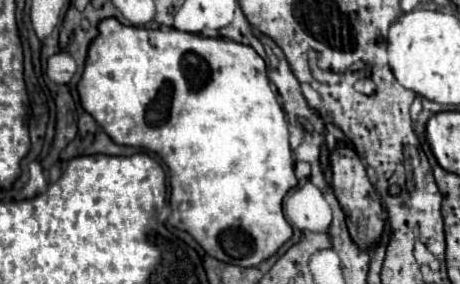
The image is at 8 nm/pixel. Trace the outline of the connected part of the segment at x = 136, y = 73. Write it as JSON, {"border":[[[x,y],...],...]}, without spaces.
{"border":[[[104,19],[100,25],[100,35],[94,45],[90,45],[84,75],[78,83],[78,93],[82,107],[98,121],[98,125],[116,141],[118,145],[132,145],[132,147],[144,147],[148,151],[154,151],[162,157],[162,161],[170,169],[170,185],[172,185],[172,195],[170,195],[170,207],[172,215],[168,217],[170,225],[188,231],[208,255],[232,263],[238,267],[254,267],[266,257],[272,257],[290,237],[292,237],[292,227],[284,219],[282,213],[282,199],[284,195],[296,187],[296,175],[294,175],[294,157],[292,149],[288,145],[288,121],[284,117],[282,107],[276,101],[276,95],[270,89],[270,79],[266,71],[264,59],[248,45],[240,45],[228,39],[210,39],[210,37],[198,37],[192,33],[176,31],[174,27],[160,26],[157,29],[146,27],[128,27],[122,25],[118,19]]]}

